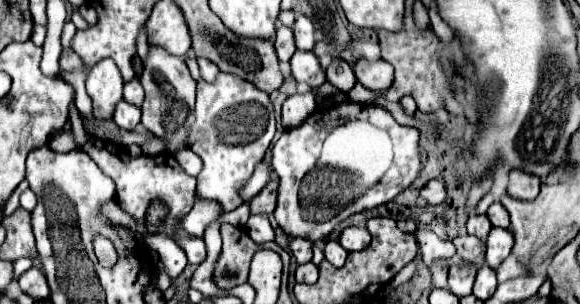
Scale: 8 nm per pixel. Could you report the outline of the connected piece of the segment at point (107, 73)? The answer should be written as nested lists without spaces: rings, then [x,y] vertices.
[[[106,58],[92,68],[88,68],[86,76],[86,90],[94,104],[94,114],[100,120],[110,120],[114,112],[114,104],[122,98],[122,76],[114,60]]]

